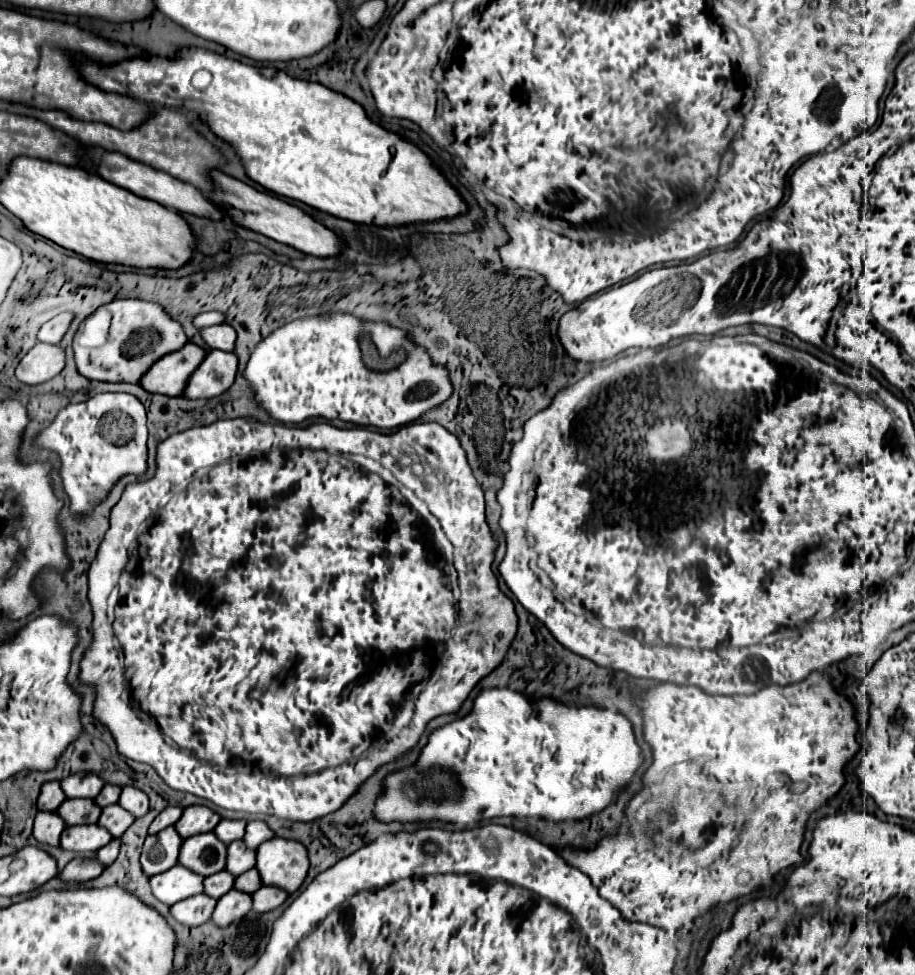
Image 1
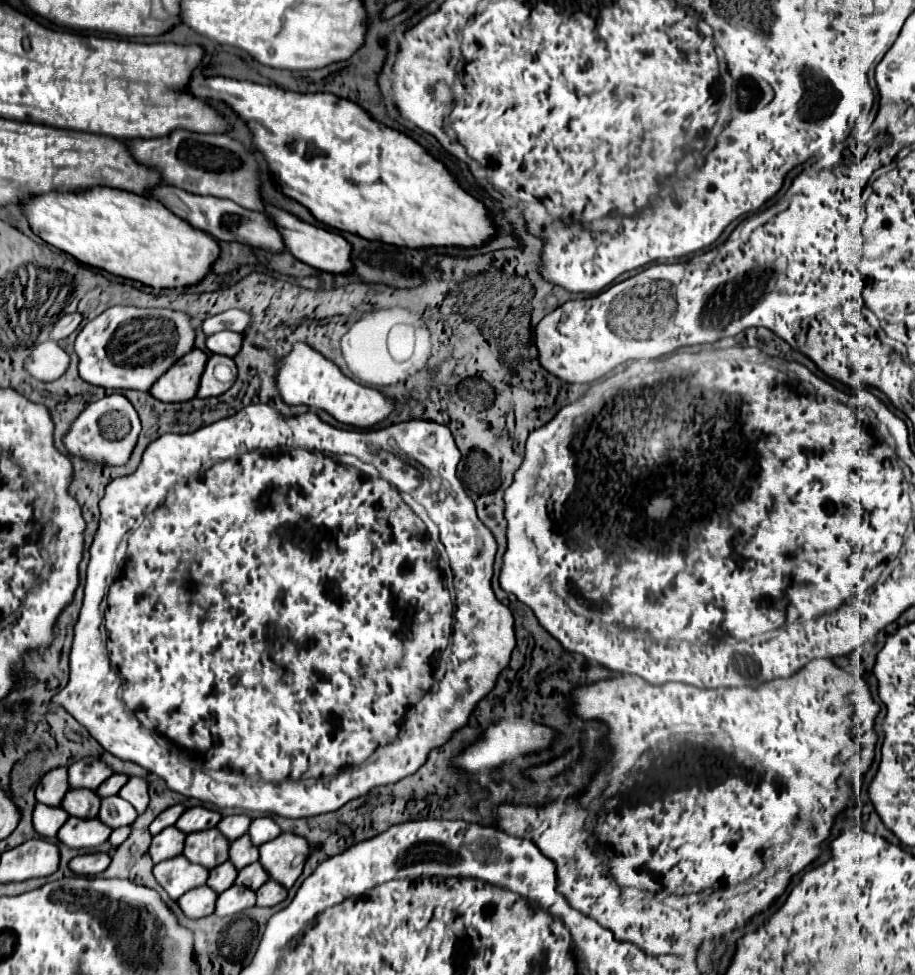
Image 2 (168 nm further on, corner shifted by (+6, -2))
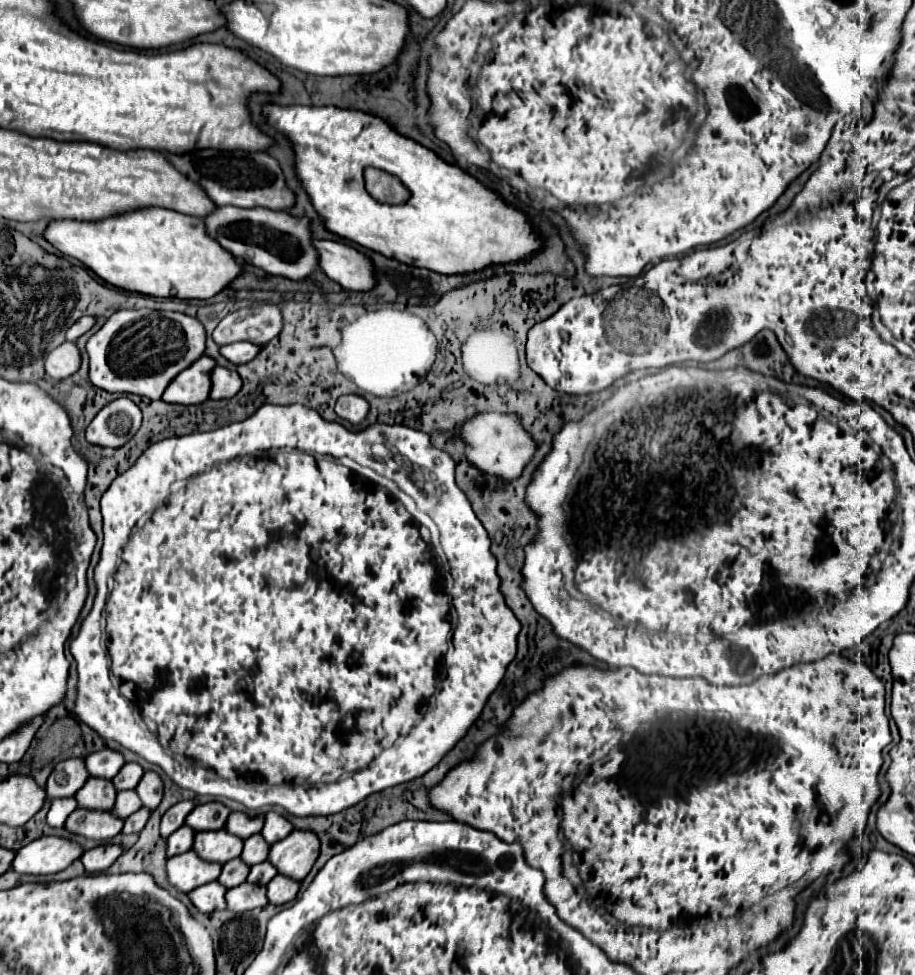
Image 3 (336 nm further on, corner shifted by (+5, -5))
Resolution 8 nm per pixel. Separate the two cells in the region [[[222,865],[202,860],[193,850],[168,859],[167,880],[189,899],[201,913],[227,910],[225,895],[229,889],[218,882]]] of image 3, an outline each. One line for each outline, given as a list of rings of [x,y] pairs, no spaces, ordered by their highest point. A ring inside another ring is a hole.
[[[193,850],[170,857],[166,865],[167,880],[185,894],[200,885],[217,881],[221,869],[220,863],[202,860]]]
[[[217,881],[205,883],[190,891],[189,899],[201,913],[210,914],[213,911],[227,910],[225,895],[229,891],[225,885]]]

